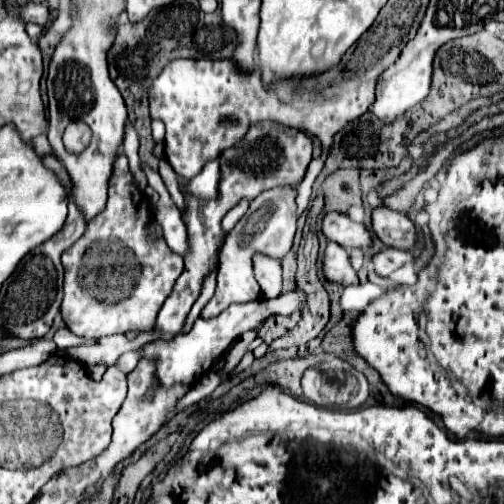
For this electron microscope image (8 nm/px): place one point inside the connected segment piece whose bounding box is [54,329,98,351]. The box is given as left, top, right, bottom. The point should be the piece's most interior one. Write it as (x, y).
(65, 339)

